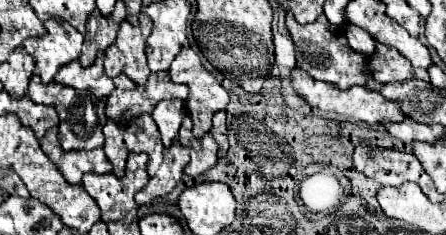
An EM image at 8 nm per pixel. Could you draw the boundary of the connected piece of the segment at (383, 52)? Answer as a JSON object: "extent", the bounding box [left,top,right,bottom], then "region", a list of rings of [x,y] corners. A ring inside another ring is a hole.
{"extent":[369,46,429,82],"region":[[[377,46],[377,52],[369,58],[371,72],[375,74],[375,80],[379,82],[401,82],[409,78],[429,80],[429,74],[425,68],[415,68],[407,58],[403,58],[395,48]]]}

